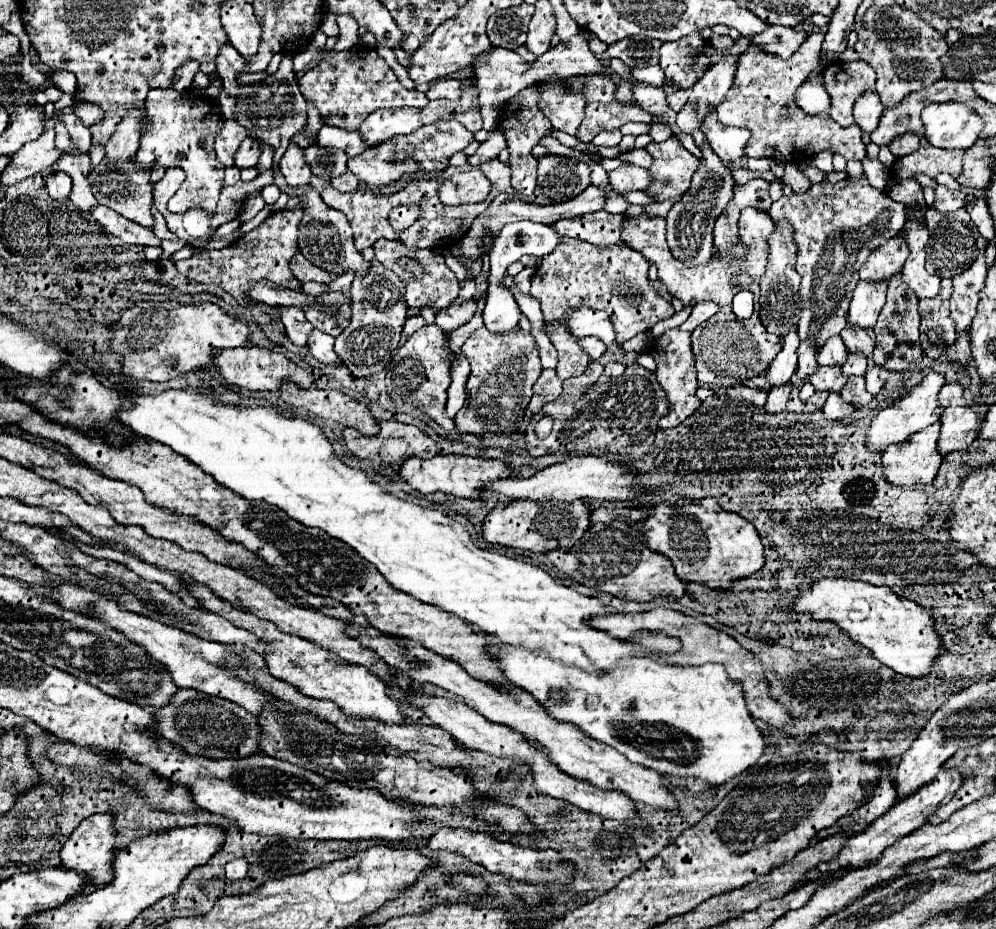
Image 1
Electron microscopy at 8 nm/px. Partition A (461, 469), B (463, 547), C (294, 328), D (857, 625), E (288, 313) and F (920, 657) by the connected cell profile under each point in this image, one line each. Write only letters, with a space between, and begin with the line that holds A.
A
B
C E
D F

